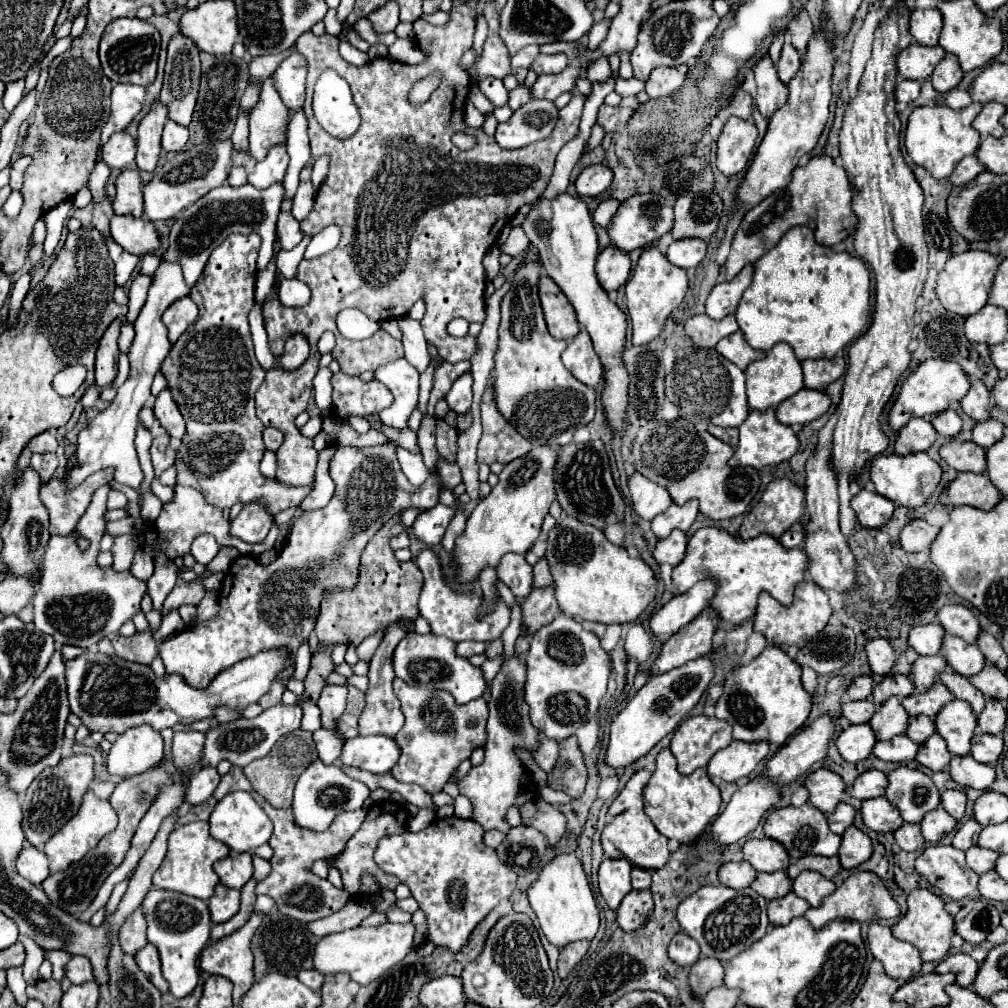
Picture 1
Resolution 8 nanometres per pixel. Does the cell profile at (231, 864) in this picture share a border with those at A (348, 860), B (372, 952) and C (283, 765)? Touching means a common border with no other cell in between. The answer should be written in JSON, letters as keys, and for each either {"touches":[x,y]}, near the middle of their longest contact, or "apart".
{"A":"apart","B":"apart","C":"apart"}

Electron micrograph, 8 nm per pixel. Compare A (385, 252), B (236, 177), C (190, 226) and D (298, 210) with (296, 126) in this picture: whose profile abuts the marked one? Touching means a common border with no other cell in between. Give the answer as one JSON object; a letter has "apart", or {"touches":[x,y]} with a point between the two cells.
{"A":{"touches":[308,135]},"B":"apart","C":{"touches":[283,190]},"D":{"touches":[296,190]}}

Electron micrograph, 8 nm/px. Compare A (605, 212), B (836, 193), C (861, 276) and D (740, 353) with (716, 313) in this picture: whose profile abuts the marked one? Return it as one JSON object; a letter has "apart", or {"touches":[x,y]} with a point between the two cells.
{"A":"apart","B":{"touches":[738,273]},"C":{"touches":[745,289]},"D":"apart"}

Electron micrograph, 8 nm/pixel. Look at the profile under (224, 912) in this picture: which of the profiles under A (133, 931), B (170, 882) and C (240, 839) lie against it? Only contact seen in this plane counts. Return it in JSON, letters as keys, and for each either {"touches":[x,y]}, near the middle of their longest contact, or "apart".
{"A":"apart","B":{"touches":[213,891]},"C":"apart"}

